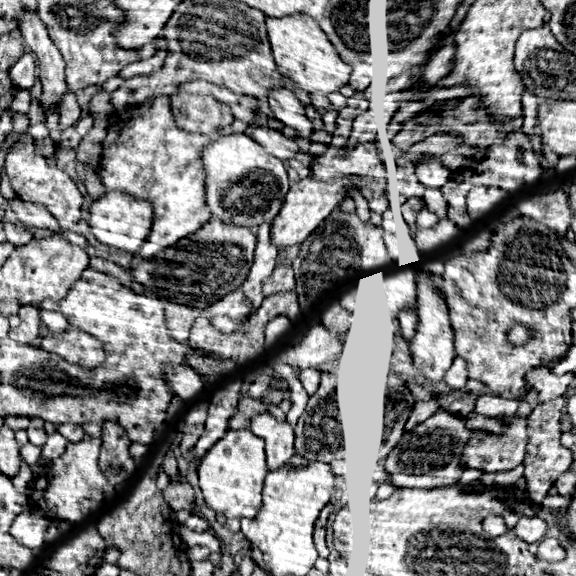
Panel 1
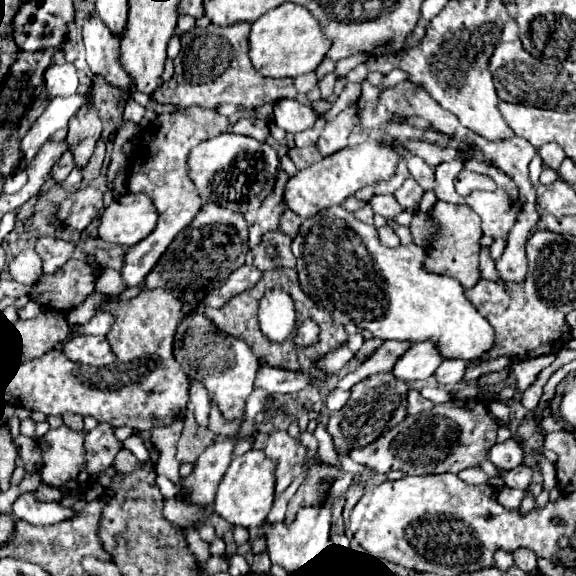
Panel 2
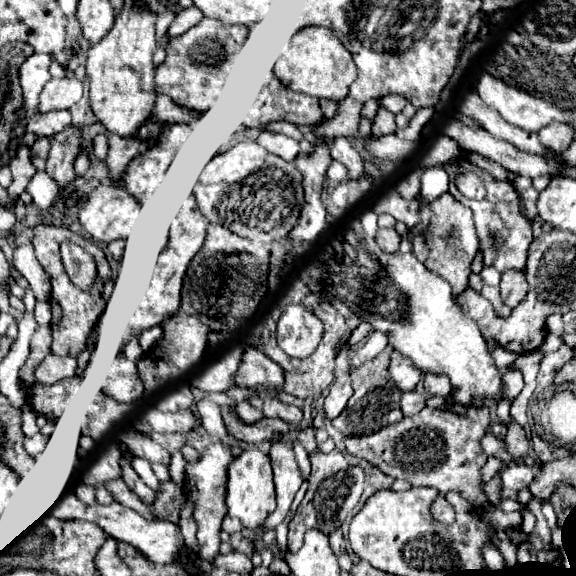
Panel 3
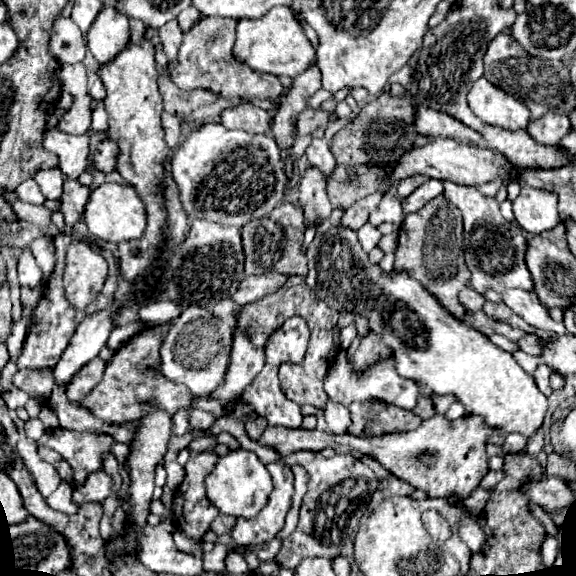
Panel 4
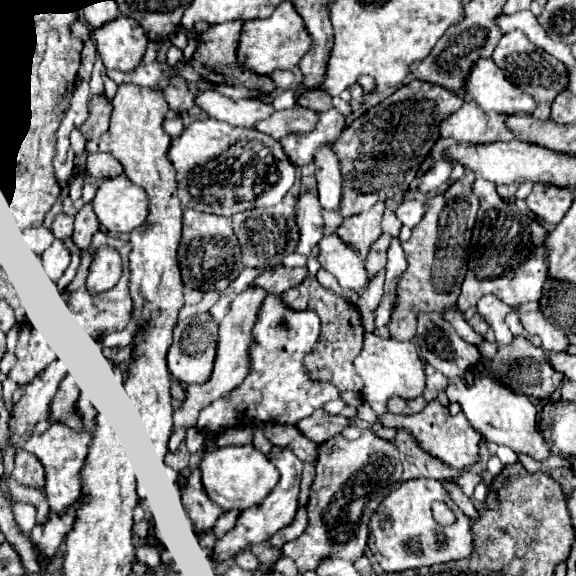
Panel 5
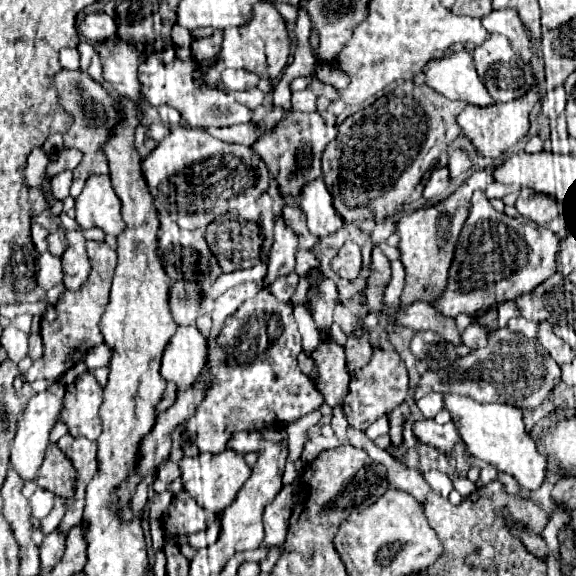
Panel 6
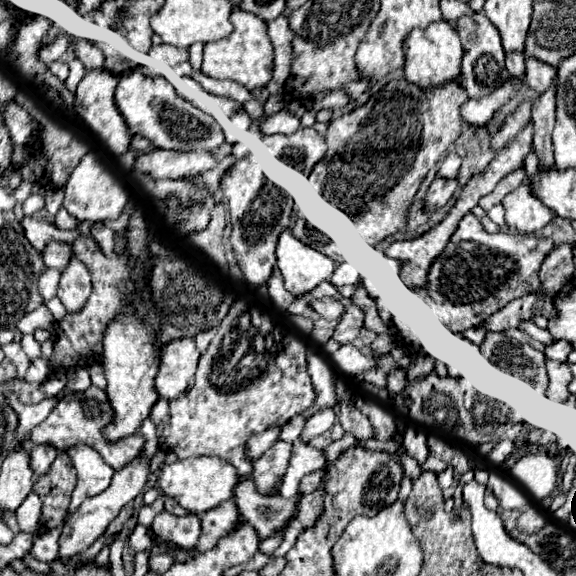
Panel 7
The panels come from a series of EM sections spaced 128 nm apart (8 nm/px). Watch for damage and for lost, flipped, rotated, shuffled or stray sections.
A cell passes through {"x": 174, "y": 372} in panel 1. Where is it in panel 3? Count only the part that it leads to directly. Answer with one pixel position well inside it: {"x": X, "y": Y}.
{"x": 212, "y": 421}

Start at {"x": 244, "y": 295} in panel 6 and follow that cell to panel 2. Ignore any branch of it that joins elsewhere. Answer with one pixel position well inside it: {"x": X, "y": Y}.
{"x": 274, "y": 380}

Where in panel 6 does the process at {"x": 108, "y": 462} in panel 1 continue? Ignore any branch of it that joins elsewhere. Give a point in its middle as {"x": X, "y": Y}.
{"x": 54, "y": 547}

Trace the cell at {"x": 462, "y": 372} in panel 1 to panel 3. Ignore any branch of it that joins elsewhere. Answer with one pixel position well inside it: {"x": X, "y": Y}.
{"x": 436, "y": 384}

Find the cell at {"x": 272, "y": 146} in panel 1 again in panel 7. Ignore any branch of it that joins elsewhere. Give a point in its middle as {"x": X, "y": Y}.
{"x": 150, "y": 103}

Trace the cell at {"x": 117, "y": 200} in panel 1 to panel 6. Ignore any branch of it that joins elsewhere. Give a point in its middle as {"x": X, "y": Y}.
{"x": 97, "y": 208}

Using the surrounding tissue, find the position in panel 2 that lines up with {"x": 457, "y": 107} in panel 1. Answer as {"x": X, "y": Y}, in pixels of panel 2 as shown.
{"x": 434, "y": 93}

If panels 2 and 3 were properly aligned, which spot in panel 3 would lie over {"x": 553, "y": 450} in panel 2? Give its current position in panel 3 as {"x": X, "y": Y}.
{"x": 546, "y": 463}

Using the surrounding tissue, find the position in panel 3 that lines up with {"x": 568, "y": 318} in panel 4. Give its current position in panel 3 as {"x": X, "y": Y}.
{"x": 557, "y": 315}

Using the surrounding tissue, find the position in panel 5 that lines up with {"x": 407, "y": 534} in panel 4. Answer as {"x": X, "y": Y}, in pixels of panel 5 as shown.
{"x": 426, "y": 517}

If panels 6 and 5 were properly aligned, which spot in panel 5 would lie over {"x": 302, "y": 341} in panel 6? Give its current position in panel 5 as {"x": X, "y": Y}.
{"x": 317, "y": 334}

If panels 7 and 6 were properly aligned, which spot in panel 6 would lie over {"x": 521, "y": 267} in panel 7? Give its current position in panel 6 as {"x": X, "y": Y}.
{"x": 527, "y": 255}

